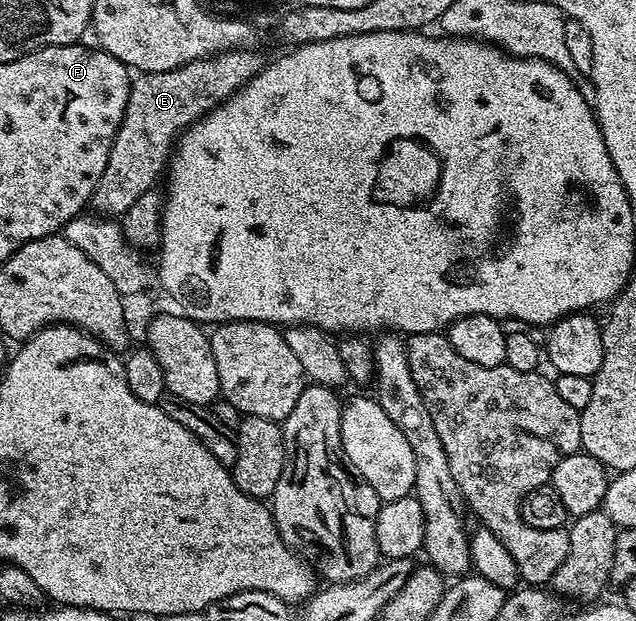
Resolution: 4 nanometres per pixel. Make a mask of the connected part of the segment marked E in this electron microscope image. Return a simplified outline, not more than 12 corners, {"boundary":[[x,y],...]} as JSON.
{"boundary":[[252,47],[140,73],[92,207],[125,215],[175,141],[257,75]]}

